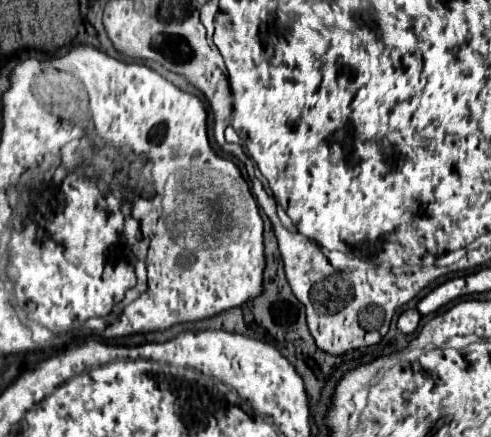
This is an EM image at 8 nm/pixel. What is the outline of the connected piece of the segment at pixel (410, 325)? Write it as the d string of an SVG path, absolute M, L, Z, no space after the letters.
M405 310L405 312L401 312L399 318L397 318L397 328L403 334L411 334L417 328L417 324L419 324L419 316L421 314L417 310Z

